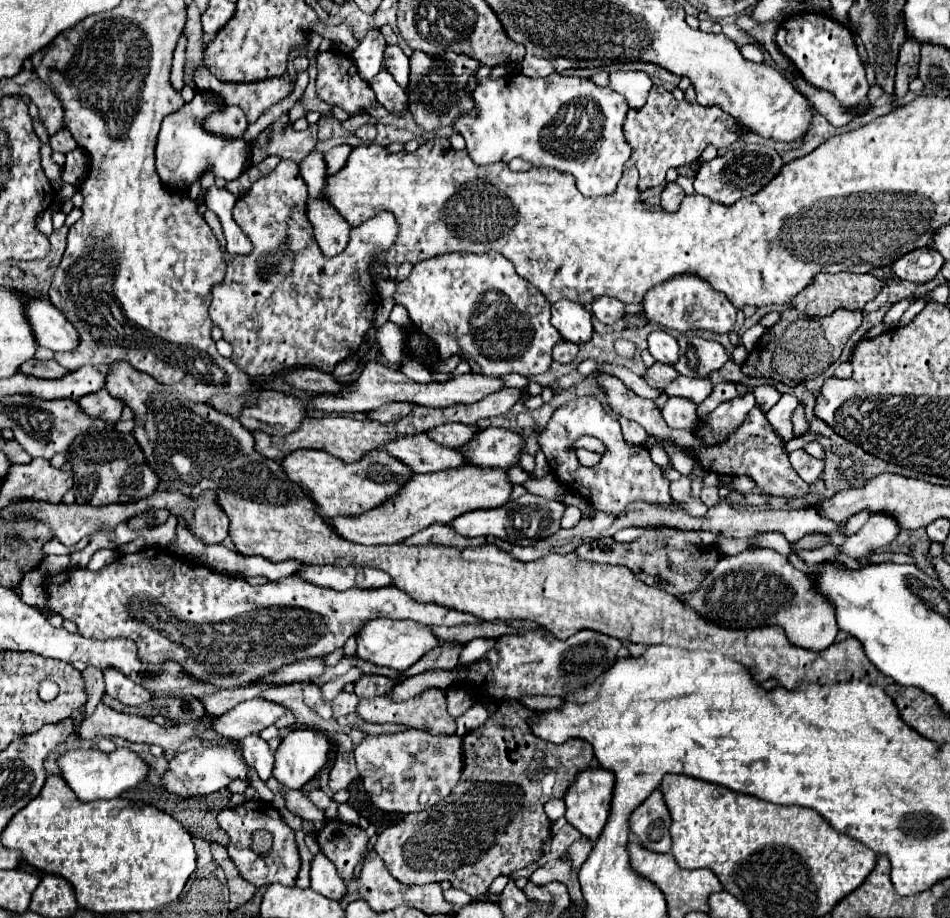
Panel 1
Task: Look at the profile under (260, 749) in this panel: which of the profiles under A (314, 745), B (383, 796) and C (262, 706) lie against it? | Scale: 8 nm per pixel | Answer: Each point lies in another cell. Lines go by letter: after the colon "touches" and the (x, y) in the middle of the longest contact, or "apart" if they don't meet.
A: touches (274, 764)
B: apart
C: touches (248, 735)

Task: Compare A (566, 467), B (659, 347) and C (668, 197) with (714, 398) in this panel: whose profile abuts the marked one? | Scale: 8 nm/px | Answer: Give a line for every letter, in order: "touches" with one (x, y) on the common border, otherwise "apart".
A: apart
B: apart
C: apart

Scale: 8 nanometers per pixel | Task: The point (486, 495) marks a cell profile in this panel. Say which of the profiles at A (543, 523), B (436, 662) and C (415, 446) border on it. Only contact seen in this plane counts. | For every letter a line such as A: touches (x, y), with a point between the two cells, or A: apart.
A: touches (479, 509)
B: apart
C: touches (441, 470)

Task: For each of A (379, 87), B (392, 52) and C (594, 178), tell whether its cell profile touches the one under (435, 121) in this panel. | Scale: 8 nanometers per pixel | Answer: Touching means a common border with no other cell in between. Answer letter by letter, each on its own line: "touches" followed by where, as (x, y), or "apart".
A: touches (408, 100)
B: touches (409, 72)
C: touches (472, 103)

